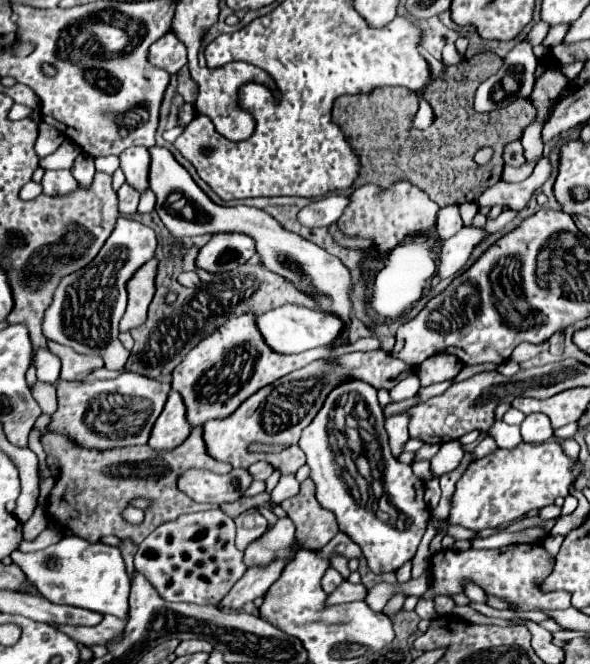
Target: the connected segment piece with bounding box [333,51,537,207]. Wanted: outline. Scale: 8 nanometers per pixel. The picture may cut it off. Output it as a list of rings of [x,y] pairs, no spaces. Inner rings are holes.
[[[483,51],[461,65],[447,67],[441,79],[431,79],[423,97],[433,107],[435,121],[425,131],[411,129],[417,95],[405,87],[377,87],[371,93],[341,95],[333,103],[333,121],[345,131],[345,137],[361,159],[361,173],[353,187],[365,183],[389,187],[395,181],[409,181],[429,193],[439,207],[477,201],[487,187],[501,179],[503,147],[521,139],[525,127],[537,119],[537,107],[531,99],[519,99],[501,111],[473,111],[473,95],[479,83],[499,71],[501,65],[501,57]],[[485,145],[495,149],[493,159],[487,165],[477,165],[473,155]]]

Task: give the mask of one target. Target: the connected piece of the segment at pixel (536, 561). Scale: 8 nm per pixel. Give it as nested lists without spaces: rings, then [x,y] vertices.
[[[545,537],[543,545],[512,544],[498,551],[479,551],[469,549],[463,553],[457,553],[453,549],[443,549],[433,555],[431,567],[433,567],[433,587],[423,597],[435,597],[435,595],[453,595],[463,591],[463,581],[471,579],[475,581],[485,593],[497,595],[503,599],[509,599],[517,605],[517,611],[539,611],[539,609],[567,609],[571,607],[571,595],[567,591],[551,591],[543,593],[541,585],[547,575],[553,571],[555,555],[563,543],[563,537]]]

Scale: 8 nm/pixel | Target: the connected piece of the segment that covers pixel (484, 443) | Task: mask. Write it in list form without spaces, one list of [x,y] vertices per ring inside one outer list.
[[[483,437],[481,443],[479,443],[479,445],[473,449],[473,453],[471,453],[471,455],[473,455],[473,461],[475,461],[475,459],[481,459],[481,457],[485,457],[485,455],[489,455],[489,453],[495,451],[495,449],[497,449],[495,441],[493,441],[491,437]]]

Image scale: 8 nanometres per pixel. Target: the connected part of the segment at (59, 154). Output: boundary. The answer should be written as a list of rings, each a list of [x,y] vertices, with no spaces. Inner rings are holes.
[[[65,139],[61,143],[61,147],[51,153],[45,161],[41,161],[39,165],[47,171],[47,169],[71,169],[73,167],[73,161],[75,161],[75,155],[79,155],[81,149],[75,147],[75,143],[69,143],[69,139]]]

